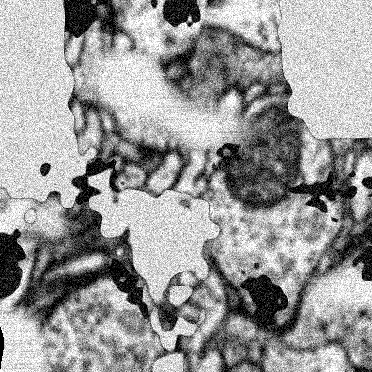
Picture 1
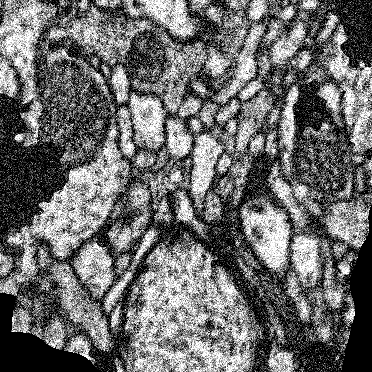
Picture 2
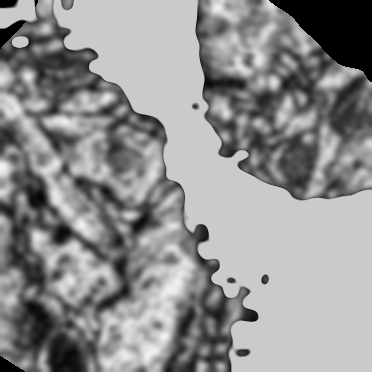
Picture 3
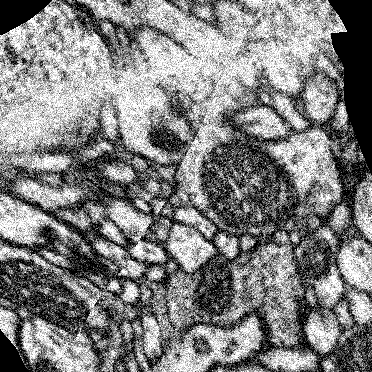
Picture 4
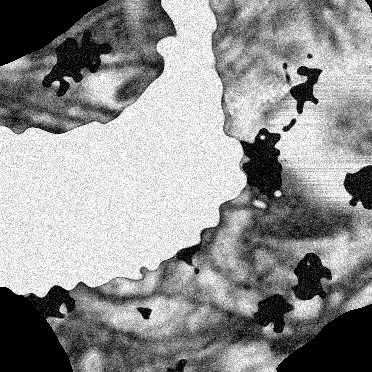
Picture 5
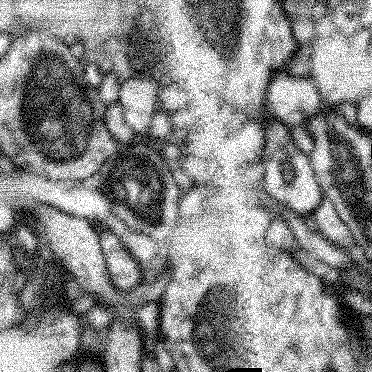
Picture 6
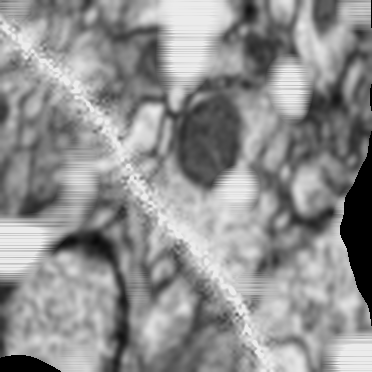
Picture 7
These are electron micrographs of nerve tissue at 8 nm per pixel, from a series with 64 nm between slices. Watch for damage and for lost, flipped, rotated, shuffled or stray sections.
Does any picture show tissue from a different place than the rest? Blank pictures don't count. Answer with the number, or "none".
3

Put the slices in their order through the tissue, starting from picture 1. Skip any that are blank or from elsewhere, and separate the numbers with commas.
1, 7, 2, 4, 5, 6

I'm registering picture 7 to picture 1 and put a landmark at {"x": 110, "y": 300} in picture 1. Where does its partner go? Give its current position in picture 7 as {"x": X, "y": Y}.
{"x": 71, "y": 269}

